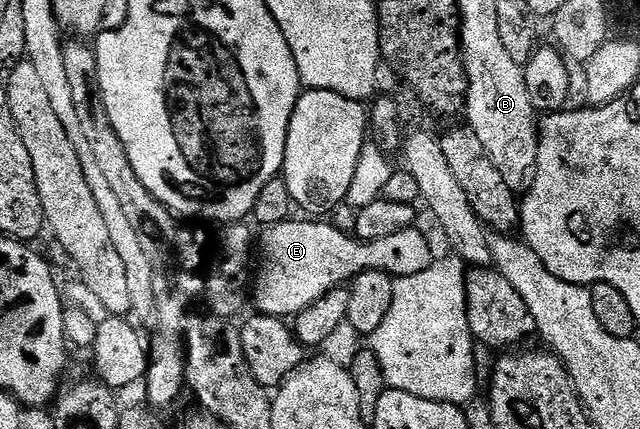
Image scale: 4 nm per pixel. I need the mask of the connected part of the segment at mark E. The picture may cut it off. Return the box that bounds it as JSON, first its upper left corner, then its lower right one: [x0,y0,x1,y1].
[254,219,434,318]

